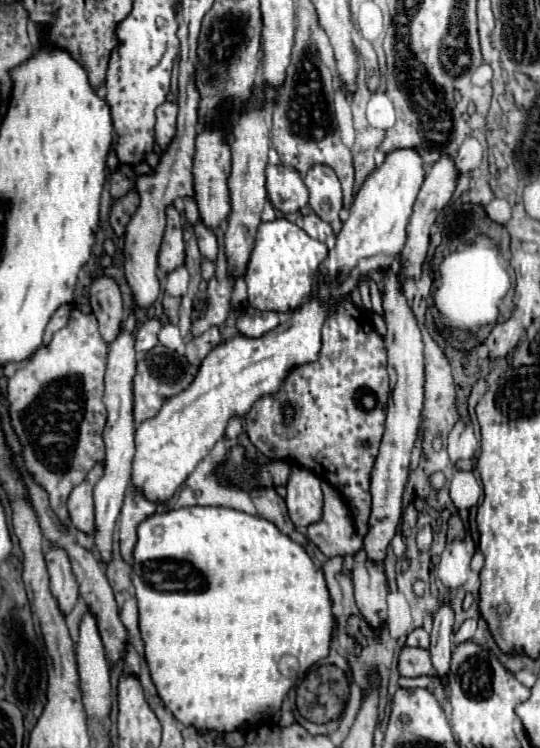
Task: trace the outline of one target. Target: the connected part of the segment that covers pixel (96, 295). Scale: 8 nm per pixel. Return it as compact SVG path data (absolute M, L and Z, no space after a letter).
M96 276L90 284L90 306L98 318L100 334L106 342L112 342L120 332L120 324L124 320L122 294L114 278Z

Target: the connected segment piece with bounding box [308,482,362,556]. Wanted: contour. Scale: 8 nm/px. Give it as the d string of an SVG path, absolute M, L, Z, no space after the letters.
M322 482L324 490L324 516L320 522L308 526L308 538L322 550L324 556L354 554L362 548L362 538L352 522L352 512L342 494Z

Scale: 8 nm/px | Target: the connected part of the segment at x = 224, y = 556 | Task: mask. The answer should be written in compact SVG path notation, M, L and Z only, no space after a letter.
M190 506L162 514L152 514L150 518L146 518L146 522L142 522L142 526L138 526L132 582L136 588L138 610L140 610L140 634L146 650L144 656L150 668L152 682L166 708L184 726L194 726L198 730L214 730L214 732L234 732L242 730L244 724L258 724L264 718L272 718L280 710L282 700L296 682L296 678L286 678L280 674L278 670L280 658L286 654L296 656L300 662L300 674L304 674L310 666L314 666L314 662L326 658L326 654L330 652L336 618L332 614L332 598L324 574L316 566L312 556L304 550L304 546L294 542L290 536L282 534L272 522L264 518L250 516L246 512L238 512L232 508L204 508L204 506Z

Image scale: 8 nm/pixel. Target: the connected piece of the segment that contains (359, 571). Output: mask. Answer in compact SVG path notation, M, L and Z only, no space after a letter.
M368 558L356 560L352 568L356 604L370 626L382 626L386 622L386 576L382 564Z

